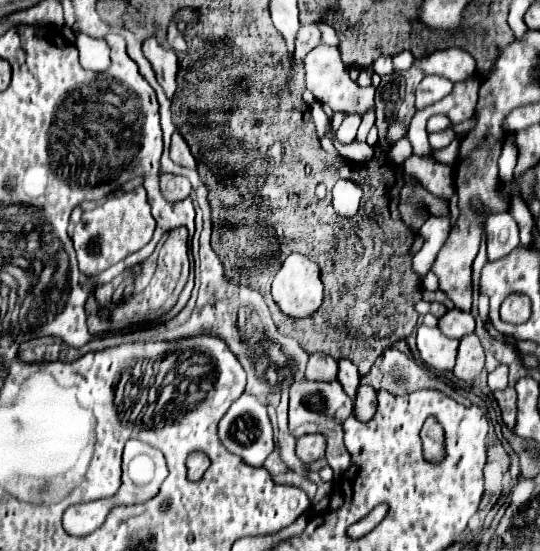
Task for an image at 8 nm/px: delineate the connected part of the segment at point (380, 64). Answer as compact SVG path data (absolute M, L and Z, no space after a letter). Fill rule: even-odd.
M379 57L372 65L373 70L380 76L390 75L395 72L391 57Z

